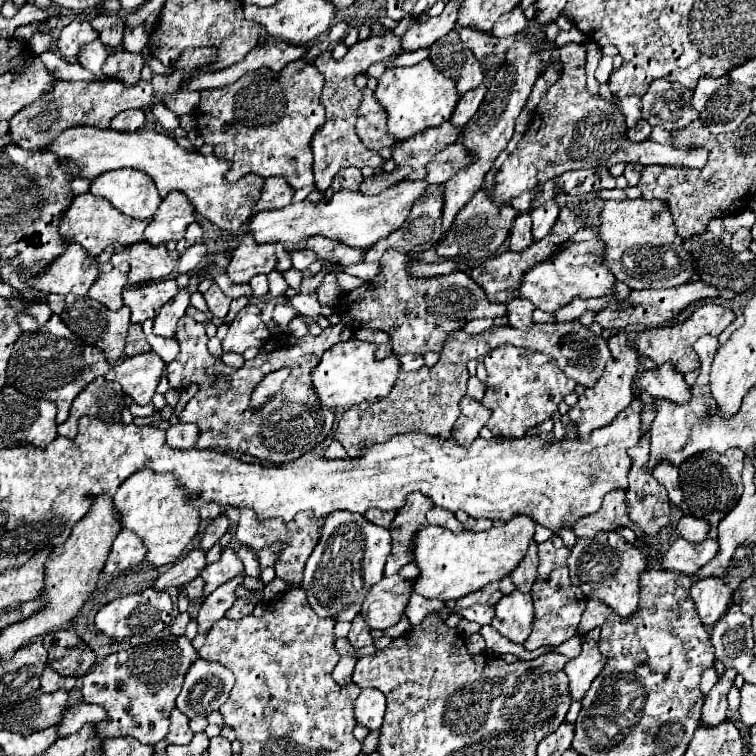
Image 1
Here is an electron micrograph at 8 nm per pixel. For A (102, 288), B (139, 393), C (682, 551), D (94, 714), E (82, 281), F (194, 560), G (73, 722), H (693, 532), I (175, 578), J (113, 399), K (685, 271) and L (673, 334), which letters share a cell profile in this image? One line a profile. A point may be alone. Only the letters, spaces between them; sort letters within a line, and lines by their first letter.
A
B
C
D G
E
F I
H
J
K
L

